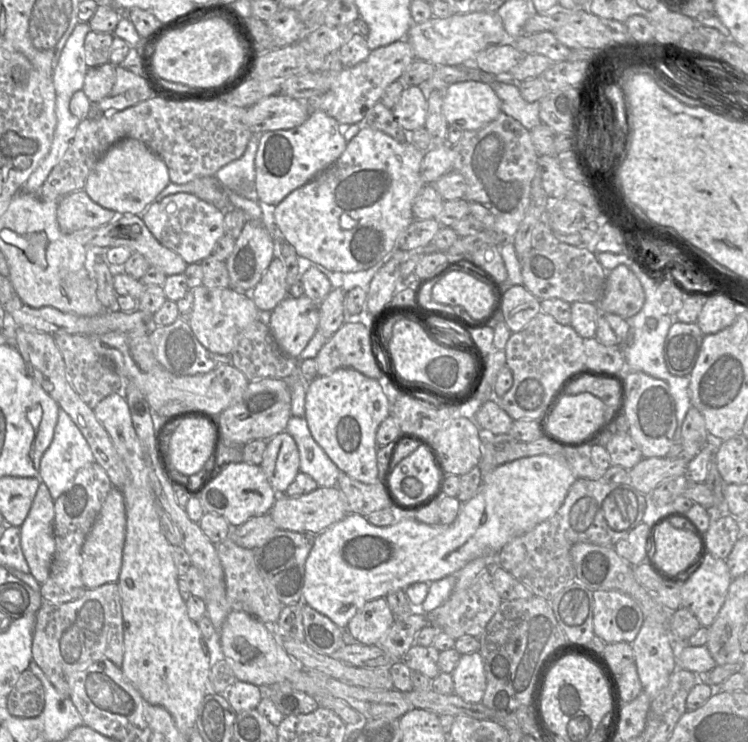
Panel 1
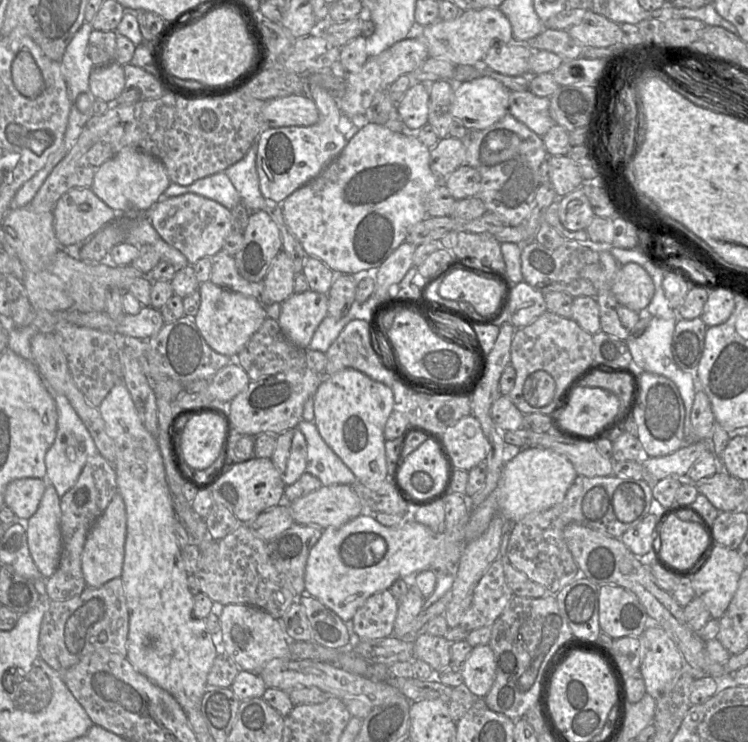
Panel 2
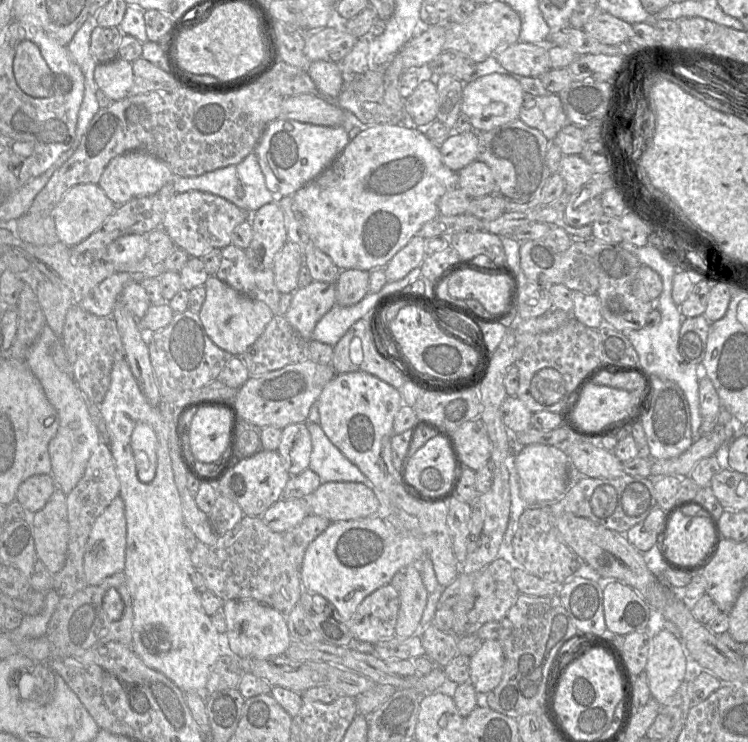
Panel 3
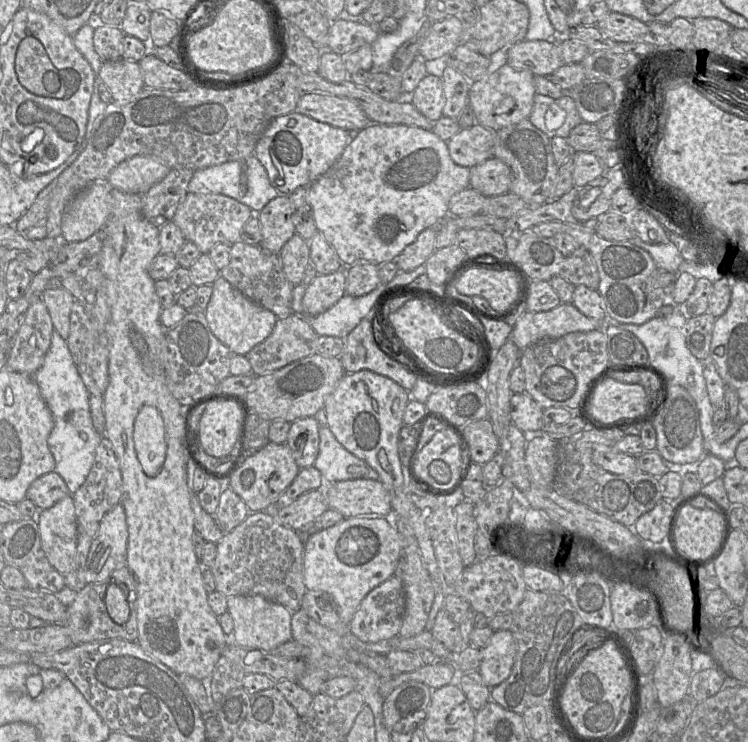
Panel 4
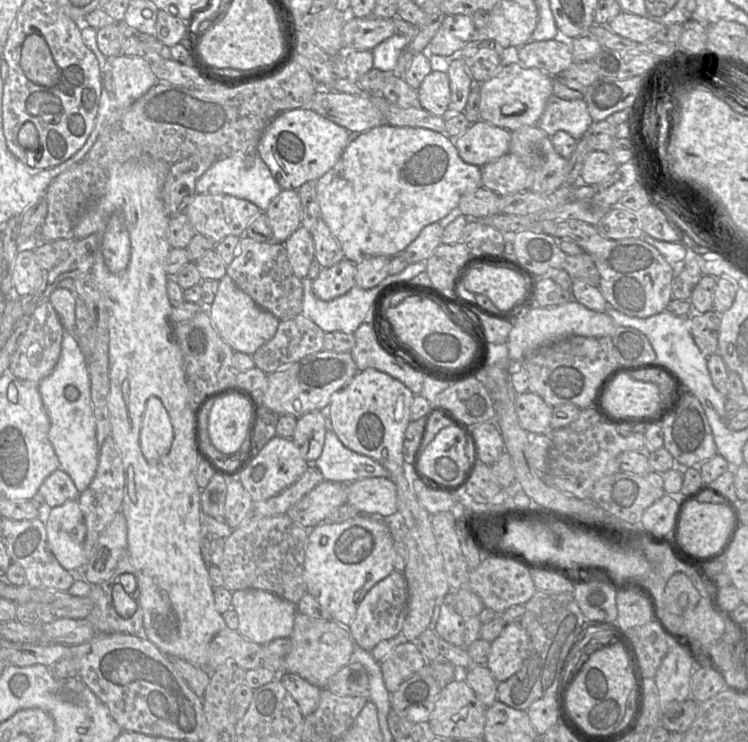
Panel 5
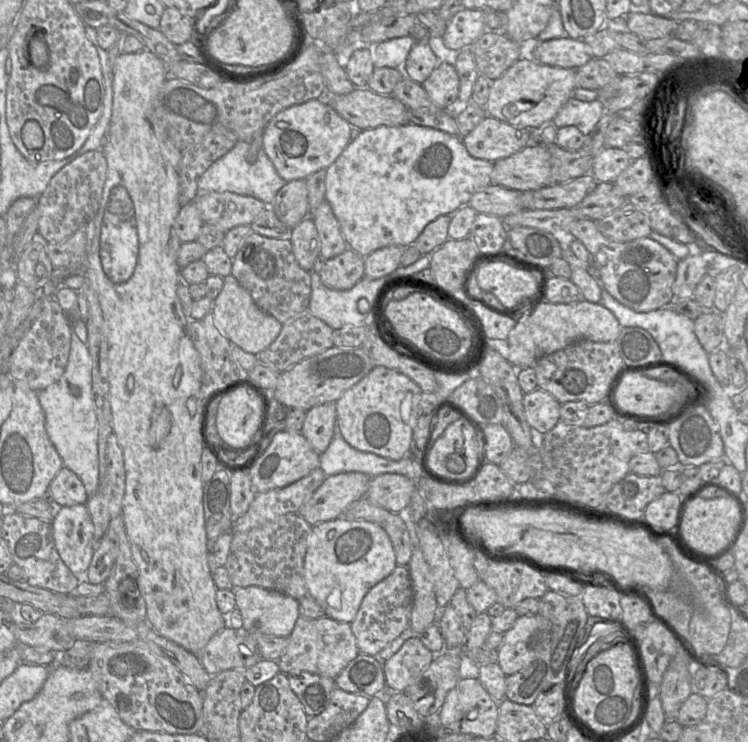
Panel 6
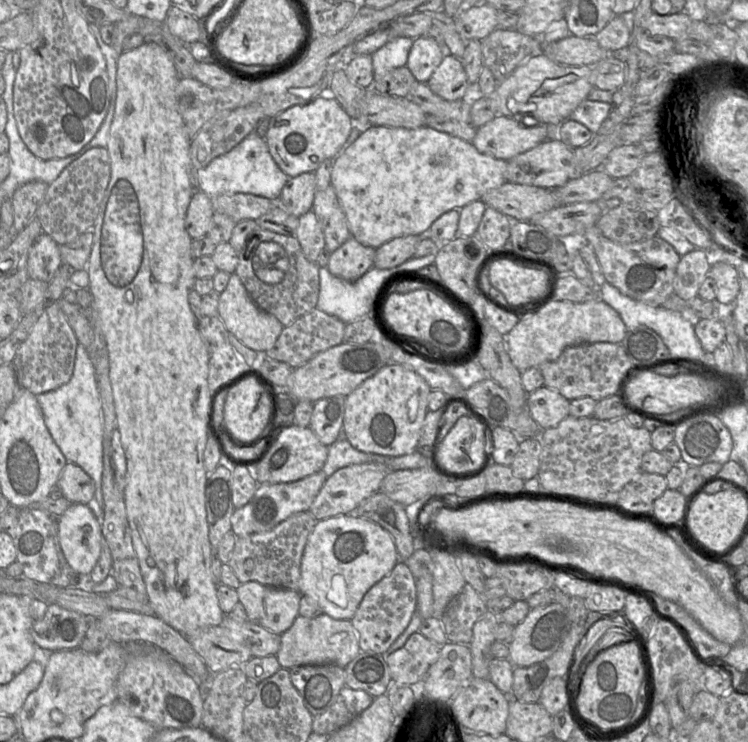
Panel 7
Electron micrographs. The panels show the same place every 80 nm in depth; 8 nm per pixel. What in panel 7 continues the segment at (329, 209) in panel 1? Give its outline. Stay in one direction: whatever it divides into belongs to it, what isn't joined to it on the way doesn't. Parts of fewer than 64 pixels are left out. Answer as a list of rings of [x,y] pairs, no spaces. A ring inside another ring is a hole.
[[[372,126],[363,133],[345,150],[341,150],[334,157],[331,174],[331,185],[335,189],[340,206],[346,216],[350,235],[364,246],[378,248],[384,243],[399,237],[423,234],[432,223],[442,214],[452,210],[461,209],[467,204],[480,200],[487,192],[503,185],[506,180],[507,161],[480,153],[471,142],[445,132],[440,132],[428,126],[418,128]]]

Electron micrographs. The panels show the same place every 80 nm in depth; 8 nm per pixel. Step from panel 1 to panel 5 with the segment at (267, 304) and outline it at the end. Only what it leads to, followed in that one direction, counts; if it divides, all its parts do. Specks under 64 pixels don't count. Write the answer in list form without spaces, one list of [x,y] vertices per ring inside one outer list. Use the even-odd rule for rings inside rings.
[[[300,226],[284,242],[290,267],[296,277],[307,277],[311,262],[315,258],[314,240],[311,231]]]

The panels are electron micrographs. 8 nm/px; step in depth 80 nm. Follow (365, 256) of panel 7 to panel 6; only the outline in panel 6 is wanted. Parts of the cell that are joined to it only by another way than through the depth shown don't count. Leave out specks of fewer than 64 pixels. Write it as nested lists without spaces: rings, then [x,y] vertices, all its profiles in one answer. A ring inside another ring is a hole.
[[[347,248],[343,253],[328,259],[319,272],[324,286],[335,290],[348,290],[364,277],[364,258]]]

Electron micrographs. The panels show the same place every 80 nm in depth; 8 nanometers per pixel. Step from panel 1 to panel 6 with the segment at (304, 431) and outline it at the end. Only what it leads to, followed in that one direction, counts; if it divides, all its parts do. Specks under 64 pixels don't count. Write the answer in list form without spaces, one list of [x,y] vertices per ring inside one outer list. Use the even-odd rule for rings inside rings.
[[[338,422],[335,423],[334,435],[328,448],[320,455],[320,469],[326,476],[360,472],[369,477],[376,477],[392,473],[419,480],[423,475],[418,460],[412,456],[391,460],[353,448],[343,438]]]

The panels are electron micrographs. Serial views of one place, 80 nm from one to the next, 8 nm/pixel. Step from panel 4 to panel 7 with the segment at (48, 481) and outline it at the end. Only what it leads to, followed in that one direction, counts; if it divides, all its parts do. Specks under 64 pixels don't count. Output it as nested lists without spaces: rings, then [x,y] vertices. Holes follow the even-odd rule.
[[[67,463],[64,466],[57,486],[62,496],[72,503],[88,504],[95,496],[92,478],[74,463]]]

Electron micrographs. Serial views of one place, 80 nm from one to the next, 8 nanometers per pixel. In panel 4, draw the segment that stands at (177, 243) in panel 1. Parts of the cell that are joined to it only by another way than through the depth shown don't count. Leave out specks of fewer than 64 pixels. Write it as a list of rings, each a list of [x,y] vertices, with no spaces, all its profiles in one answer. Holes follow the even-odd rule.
[[[188,193],[178,206],[172,221],[182,231],[187,242],[193,242],[201,254],[207,254],[218,243],[240,241],[246,222],[255,215],[248,206],[221,194]]]

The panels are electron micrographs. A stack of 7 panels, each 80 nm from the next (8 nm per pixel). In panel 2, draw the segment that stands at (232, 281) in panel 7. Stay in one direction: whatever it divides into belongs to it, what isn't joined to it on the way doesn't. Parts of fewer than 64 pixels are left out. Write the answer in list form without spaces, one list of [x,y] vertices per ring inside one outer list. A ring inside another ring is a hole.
[[[210,280],[201,283],[198,290],[201,304],[194,316],[198,330],[214,351],[234,360],[267,318],[266,306],[258,299],[220,287]]]

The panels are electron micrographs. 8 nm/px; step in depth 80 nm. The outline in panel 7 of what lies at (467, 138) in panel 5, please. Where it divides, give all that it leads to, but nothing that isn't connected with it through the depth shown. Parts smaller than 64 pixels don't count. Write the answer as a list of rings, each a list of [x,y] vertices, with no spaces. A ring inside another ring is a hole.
[[[496,115],[477,128],[471,143],[480,153],[508,161],[547,139],[547,124],[525,126],[512,117]]]

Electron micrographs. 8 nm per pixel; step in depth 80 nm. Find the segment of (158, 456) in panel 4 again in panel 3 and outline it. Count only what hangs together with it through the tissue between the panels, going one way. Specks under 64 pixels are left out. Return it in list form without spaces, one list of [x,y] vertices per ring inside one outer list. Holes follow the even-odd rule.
[[[139,422],[131,435],[131,447],[137,465],[138,479],[151,482],[157,467],[157,435],[147,423]]]

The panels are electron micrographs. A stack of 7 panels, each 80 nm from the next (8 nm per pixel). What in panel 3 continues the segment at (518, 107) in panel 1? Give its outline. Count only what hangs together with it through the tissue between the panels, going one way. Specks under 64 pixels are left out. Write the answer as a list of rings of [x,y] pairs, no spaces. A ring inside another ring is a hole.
[[[524,93],[519,119],[538,129],[550,141],[566,125],[571,124],[558,94],[535,96]]]

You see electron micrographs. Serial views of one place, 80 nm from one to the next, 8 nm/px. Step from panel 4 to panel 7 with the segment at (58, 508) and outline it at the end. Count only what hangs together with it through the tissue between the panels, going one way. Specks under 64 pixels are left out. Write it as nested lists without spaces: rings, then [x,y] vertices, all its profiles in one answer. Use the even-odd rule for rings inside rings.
[[[73,503],[58,517],[58,535],[68,564],[78,574],[90,574],[101,554],[101,524],[88,504]]]

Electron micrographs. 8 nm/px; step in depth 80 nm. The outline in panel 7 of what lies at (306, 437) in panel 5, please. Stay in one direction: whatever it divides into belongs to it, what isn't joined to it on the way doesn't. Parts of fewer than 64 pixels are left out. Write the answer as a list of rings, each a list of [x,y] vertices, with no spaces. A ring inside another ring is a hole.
[[[346,396],[322,398],[314,402],[309,427],[326,446],[333,444],[343,428]]]

